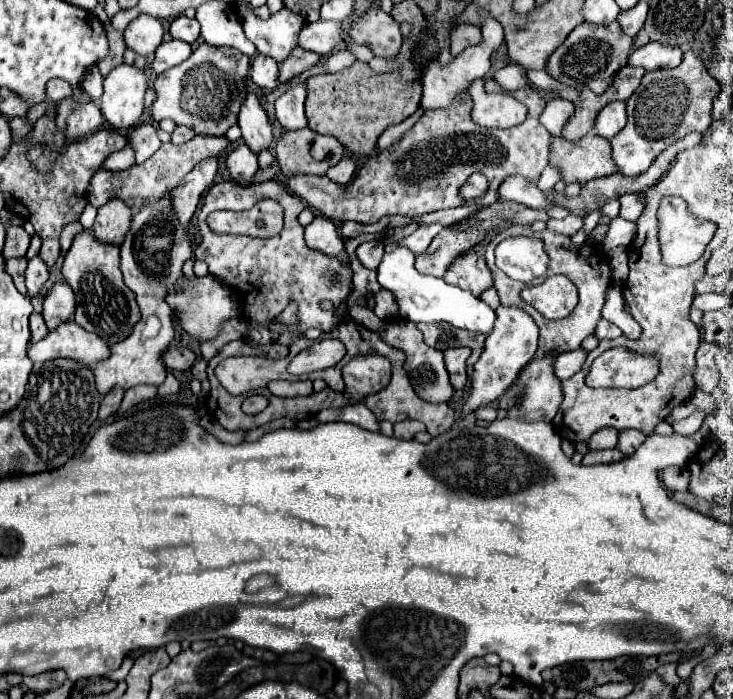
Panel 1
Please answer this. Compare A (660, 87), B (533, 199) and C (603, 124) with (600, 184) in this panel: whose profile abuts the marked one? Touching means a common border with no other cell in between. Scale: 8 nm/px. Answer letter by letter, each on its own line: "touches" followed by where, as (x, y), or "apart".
A: touches (658, 155)
B: touches (556, 203)
C: apart

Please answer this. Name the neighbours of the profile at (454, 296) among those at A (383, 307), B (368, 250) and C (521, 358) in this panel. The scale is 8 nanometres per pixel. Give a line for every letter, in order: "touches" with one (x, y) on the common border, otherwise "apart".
A: touches (393, 297)
B: touches (380, 261)
C: touches (493, 324)

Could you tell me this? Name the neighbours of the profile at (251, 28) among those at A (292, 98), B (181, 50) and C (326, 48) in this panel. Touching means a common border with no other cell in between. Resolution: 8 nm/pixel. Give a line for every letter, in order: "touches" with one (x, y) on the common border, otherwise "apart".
A: apart
B: apart
C: touches (299, 33)

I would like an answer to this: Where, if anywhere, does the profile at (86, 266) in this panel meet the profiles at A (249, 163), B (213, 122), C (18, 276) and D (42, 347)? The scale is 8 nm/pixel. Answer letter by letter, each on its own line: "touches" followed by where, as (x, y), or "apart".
A: apart
B: apart
C: apart
D: touches (91, 332)

